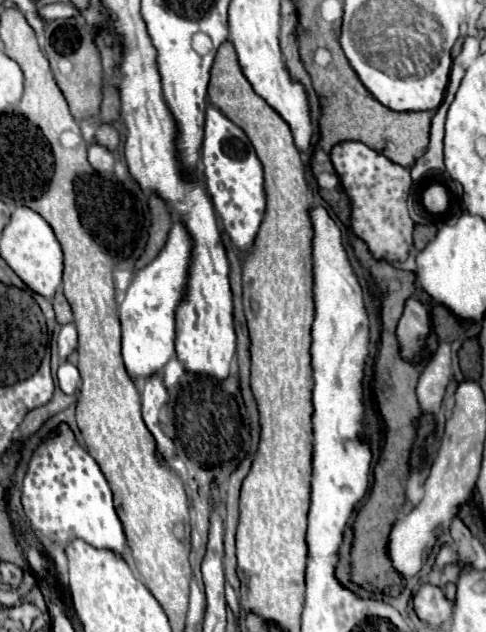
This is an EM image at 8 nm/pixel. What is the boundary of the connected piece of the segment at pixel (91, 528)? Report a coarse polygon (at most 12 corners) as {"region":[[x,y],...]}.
{"region":[[66,423],[34,449],[22,507],[50,541],[126,549],[106,477]]}

